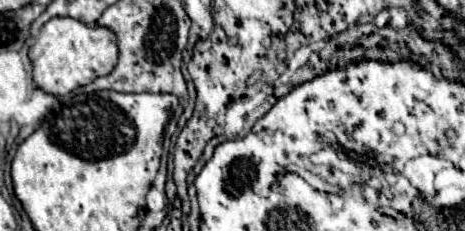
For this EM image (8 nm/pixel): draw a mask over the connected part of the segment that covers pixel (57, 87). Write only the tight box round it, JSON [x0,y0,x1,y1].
[29,17,119,97]

